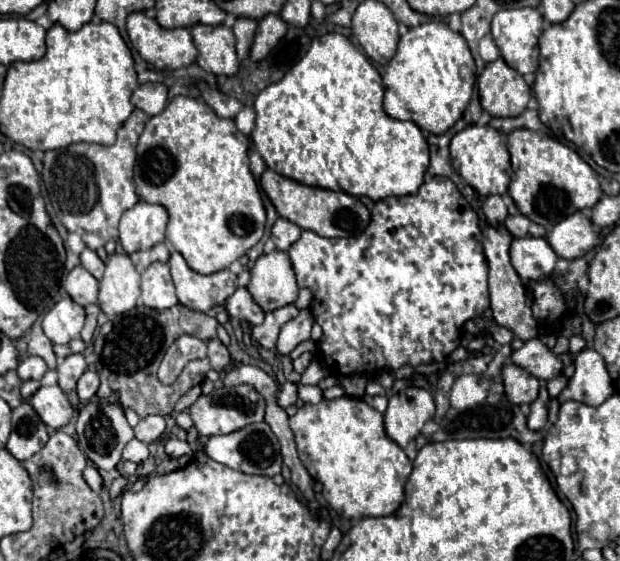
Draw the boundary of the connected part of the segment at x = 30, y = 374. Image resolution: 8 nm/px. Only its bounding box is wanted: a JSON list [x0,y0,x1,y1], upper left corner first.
[17,356,47,380]

